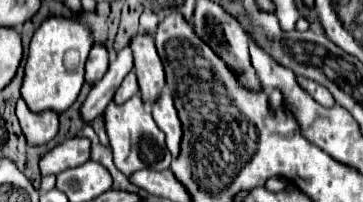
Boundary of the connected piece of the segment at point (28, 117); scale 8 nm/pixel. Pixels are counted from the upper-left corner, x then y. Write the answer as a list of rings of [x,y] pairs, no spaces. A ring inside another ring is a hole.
[[[18,100],[16,116],[20,120],[20,128],[26,136],[28,146],[42,146],[48,144],[58,134],[58,114],[56,112],[44,112],[34,114],[28,110],[24,100]]]

